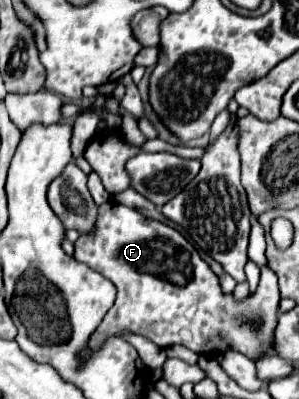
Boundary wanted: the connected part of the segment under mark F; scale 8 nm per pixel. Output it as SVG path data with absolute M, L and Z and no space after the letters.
M113 200L99 206L95 234L79 236L75 242L75 260L97 270L117 288L113 308L91 336L89 344L93 348L103 338L129 330L153 340L161 348L181 344L197 354L219 356L227 350L237 350L253 362L275 354L273 342L281 294L277 276L267 266L260 267L257 290L239 302L233 294L221 290L217 274L175 228L149 220Z

